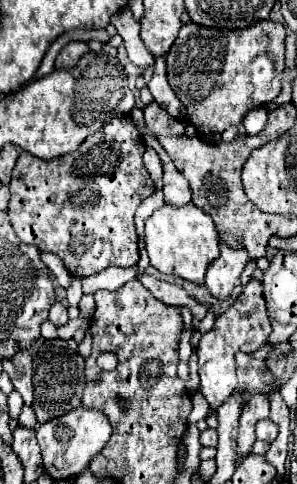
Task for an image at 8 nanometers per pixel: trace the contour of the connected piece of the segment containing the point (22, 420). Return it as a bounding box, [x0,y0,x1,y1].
[18,405,38,430]

